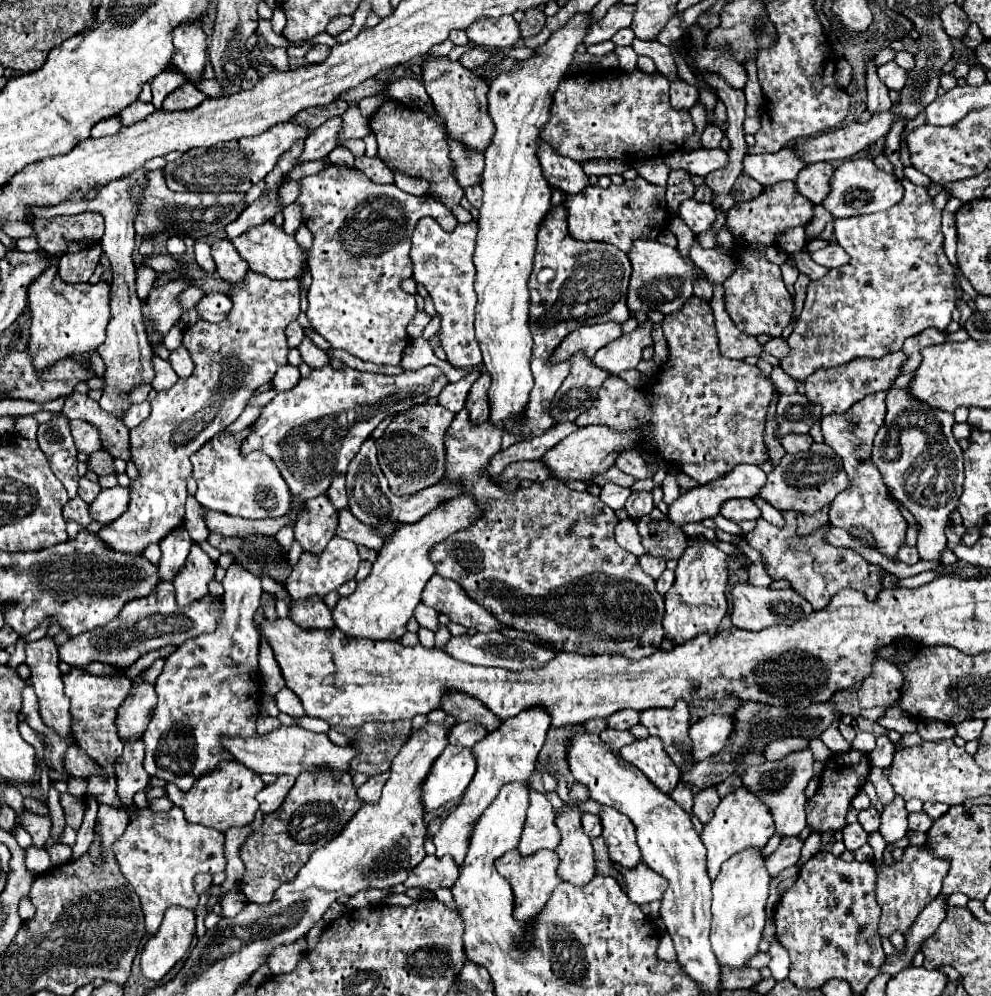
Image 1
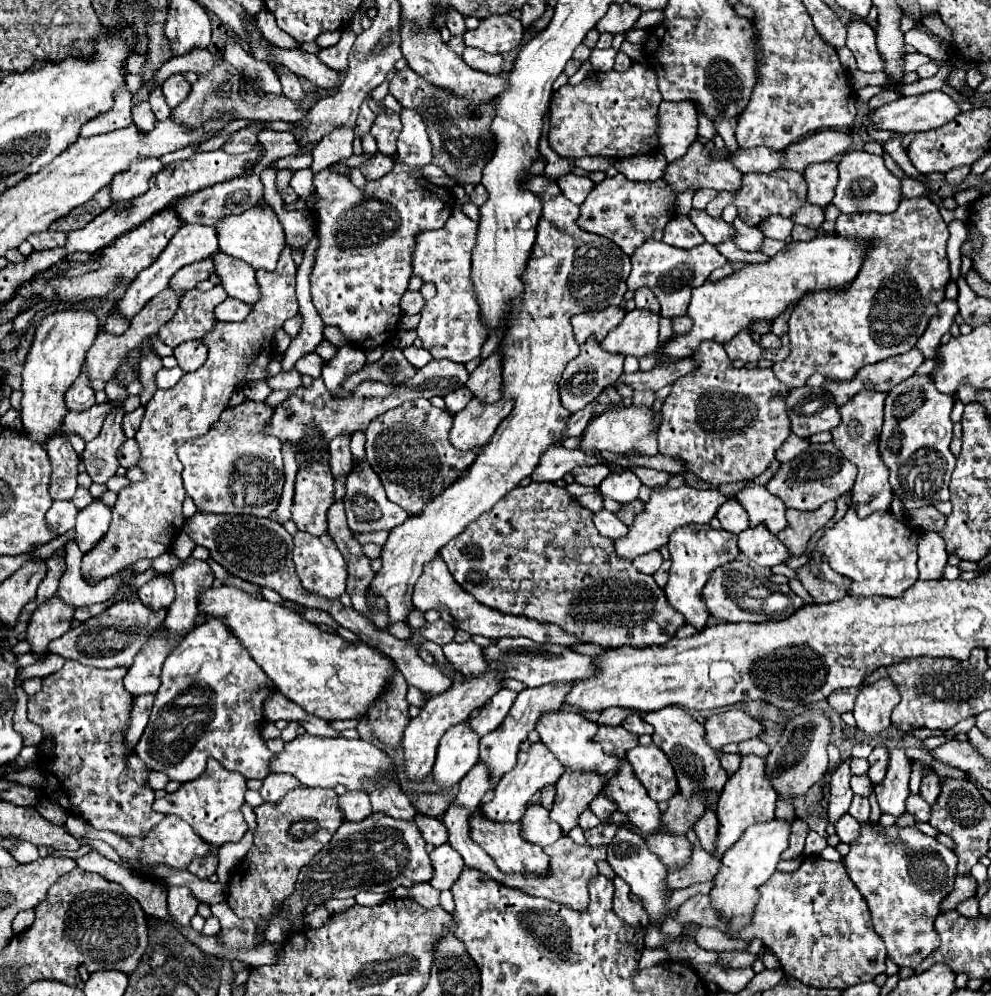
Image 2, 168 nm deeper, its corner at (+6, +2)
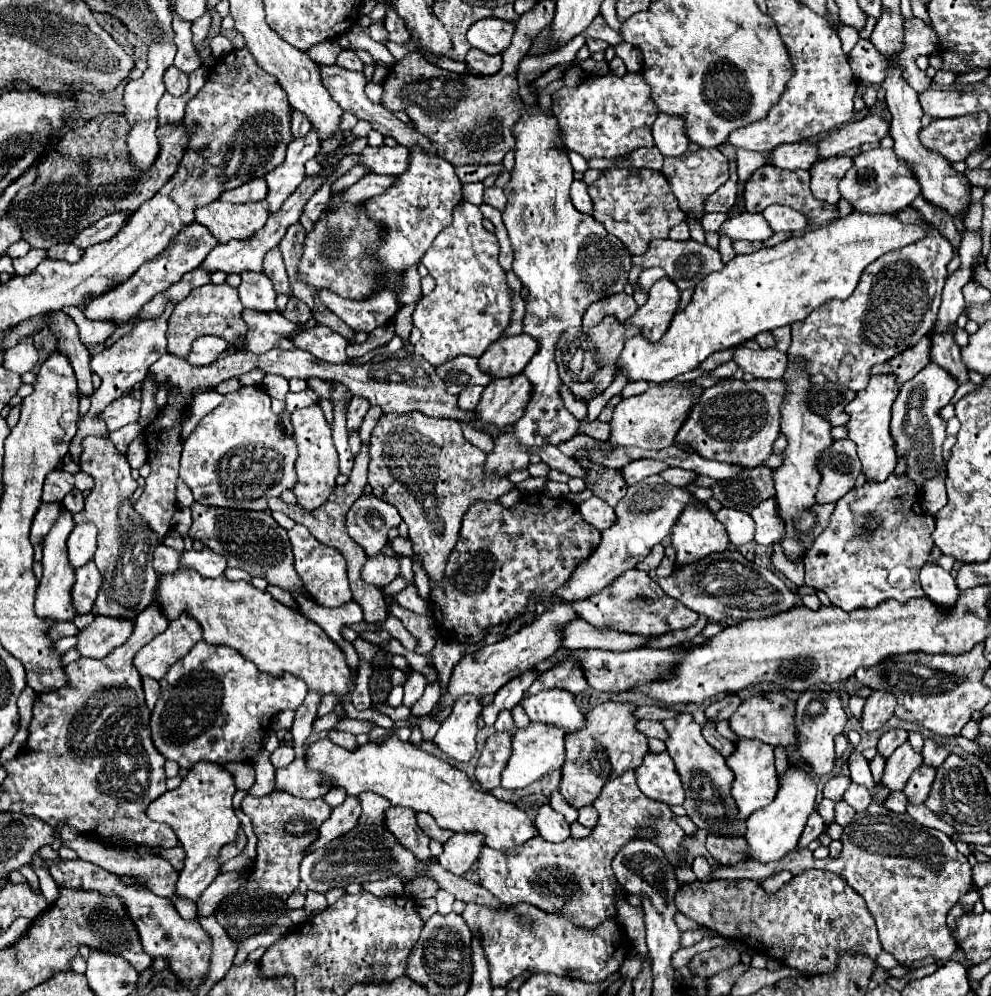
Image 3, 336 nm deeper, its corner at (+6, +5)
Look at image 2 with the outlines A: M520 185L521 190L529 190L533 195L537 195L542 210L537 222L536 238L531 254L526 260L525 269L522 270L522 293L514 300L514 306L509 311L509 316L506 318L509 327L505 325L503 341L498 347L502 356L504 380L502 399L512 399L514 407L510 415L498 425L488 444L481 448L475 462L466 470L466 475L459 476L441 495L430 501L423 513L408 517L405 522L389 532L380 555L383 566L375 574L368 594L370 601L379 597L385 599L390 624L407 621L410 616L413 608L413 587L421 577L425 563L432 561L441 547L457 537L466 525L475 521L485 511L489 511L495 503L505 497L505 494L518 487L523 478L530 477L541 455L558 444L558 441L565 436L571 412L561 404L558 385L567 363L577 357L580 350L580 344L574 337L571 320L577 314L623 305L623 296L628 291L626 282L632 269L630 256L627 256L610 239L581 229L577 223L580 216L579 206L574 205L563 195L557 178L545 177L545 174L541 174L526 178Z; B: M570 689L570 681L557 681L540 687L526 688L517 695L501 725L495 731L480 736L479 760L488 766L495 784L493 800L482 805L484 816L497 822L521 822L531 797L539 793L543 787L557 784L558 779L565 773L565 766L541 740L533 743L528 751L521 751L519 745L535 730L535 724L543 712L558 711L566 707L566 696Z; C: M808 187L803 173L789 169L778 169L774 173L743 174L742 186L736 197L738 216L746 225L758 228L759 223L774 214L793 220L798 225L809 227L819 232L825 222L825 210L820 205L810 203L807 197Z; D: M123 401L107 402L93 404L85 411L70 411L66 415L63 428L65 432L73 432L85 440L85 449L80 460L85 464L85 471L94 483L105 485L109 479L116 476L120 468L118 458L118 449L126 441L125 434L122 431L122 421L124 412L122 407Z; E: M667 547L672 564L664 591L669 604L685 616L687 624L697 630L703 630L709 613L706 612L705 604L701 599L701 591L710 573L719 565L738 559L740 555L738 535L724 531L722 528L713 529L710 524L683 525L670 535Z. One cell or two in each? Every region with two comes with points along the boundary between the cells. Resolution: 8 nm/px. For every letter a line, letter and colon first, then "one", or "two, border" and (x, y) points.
A: one
B: two, border (520, 750), (516, 755), (516, 762), (495, 784)
C: one
D: two, border (115, 403), (116, 408), (104, 419), (98, 434), (86, 442)
E: one

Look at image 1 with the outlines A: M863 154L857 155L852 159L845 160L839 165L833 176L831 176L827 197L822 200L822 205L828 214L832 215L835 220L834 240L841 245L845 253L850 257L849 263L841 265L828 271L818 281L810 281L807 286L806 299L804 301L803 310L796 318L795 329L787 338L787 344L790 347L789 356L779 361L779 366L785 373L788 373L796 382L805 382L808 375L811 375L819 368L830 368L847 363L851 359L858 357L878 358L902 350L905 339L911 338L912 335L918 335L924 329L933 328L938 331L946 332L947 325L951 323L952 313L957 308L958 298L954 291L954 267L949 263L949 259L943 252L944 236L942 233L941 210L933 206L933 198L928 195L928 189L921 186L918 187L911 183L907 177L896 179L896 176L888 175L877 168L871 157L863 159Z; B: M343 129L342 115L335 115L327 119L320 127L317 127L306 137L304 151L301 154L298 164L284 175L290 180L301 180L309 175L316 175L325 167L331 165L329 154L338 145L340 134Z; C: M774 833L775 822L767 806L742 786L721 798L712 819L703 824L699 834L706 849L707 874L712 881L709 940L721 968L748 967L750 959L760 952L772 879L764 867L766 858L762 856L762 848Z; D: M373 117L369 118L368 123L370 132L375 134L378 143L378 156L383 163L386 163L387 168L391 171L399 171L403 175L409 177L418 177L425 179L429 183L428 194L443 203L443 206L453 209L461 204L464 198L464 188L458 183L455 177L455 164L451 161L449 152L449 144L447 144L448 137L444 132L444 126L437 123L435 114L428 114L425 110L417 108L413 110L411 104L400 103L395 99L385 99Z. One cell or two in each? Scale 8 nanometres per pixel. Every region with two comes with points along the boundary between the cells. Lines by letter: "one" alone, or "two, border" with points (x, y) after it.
A: two, border (900, 180), (903, 193), (894, 205), (884, 210), (856, 214), (835, 220)
B: two, border (327, 157), (324, 156), (298, 164)
C: two, border (761, 848), (754, 847), (733, 854), (720, 867), (712, 881)
D: one

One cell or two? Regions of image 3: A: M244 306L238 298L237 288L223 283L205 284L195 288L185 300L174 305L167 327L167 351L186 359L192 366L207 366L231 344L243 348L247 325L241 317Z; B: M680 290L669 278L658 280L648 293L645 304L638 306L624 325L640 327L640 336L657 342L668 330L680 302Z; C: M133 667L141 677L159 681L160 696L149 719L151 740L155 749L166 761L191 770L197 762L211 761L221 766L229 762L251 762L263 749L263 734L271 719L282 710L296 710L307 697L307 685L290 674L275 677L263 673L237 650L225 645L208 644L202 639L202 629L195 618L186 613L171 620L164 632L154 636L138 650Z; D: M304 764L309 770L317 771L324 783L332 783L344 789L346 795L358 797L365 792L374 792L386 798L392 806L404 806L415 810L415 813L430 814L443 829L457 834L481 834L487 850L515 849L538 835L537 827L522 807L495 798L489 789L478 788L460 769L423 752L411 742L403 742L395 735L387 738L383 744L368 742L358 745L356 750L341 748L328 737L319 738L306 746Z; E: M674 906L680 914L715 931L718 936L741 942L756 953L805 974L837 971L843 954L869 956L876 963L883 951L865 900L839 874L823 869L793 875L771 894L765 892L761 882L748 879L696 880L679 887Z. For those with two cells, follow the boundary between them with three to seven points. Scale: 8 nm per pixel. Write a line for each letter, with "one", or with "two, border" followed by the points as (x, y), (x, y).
A: two, border (230, 344), (214, 334), (203, 334), (191, 343), (186, 358)
B: one
C: two, border (201, 639), (168, 668), (160, 681)
D: one
E: one

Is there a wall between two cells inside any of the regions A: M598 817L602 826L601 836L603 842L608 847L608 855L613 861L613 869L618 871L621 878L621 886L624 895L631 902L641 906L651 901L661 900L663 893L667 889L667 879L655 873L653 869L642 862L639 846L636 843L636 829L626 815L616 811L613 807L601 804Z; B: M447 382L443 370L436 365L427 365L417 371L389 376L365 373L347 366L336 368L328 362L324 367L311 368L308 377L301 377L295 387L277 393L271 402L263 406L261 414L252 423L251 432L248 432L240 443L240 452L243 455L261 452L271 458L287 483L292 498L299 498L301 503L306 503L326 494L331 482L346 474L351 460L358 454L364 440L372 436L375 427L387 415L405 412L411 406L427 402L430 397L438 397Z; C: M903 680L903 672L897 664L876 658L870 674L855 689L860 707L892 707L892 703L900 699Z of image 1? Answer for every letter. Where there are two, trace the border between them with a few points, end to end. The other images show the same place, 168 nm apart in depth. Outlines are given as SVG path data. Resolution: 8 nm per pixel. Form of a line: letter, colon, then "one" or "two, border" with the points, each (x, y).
A: two, border (613, 862), (619, 862), (629, 867), (641, 862)
B: one
C: one

